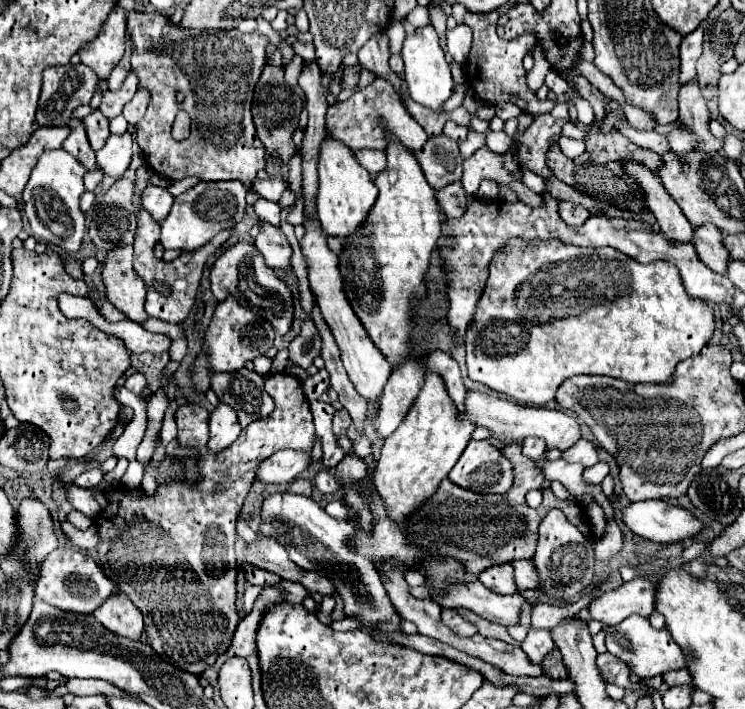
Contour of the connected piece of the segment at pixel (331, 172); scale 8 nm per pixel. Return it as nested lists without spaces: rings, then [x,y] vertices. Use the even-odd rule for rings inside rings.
[[[326,139],[320,149],[318,175],[320,175],[320,183],[318,183],[316,209],[324,233],[330,237],[354,235],[364,225],[364,219],[378,195],[378,189],[372,183],[368,171],[354,159],[354,153],[346,145],[334,139]]]

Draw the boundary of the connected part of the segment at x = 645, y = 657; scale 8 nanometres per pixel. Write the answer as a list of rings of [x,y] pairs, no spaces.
[[[640,615],[626,617],[620,625],[620,635],[624,635],[628,639],[628,647],[622,645],[620,641],[616,641],[612,635],[606,637],[606,647],[612,655],[622,659],[630,667],[632,673],[636,673],[642,679],[654,677],[654,675],[664,675],[668,671],[678,671],[678,669],[688,667],[688,655],[672,639],[670,631],[668,629],[654,629],[646,617],[640,617]]]

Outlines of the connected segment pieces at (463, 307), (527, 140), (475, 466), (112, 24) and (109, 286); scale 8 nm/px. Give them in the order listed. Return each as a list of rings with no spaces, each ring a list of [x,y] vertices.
[[[544,193],[542,195],[544,205],[542,207],[530,207],[526,203],[518,203],[512,207],[512,203],[496,199],[496,201],[478,201],[476,197],[468,197],[468,209],[460,219],[444,219],[442,221],[442,235],[454,235],[458,239],[458,247],[454,251],[442,251],[448,267],[450,267],[450,289],[448,289],[448,323],[452,329],[454,345],[466,343],[466,331],[472,325],[476,305],[482,297],[482,291],[488,281],[488,267],[492,261],[492,255],[502,251],[508,241],[518,233],[518,237],[526,241],[548,241],[548,239],[560,239],[564,243],[574,243],[576,231],[570,225],[564,225],[558,215],[558,201]]]
[[[540,115],[540,117],[534,117],[532,125],[528,125],[522,133],[520,133],[520,139],[518,139],[518,163],[520,167],[544,177],[544,179],[550,179],[552,177],[552,171],[548,169],[546,165],[546,153],[548,153],[548,139],[556,133],[560,133],[562,129],[562,121],[554,119],[552,115]]]
[[[470,441],[448,479],[476,493],[506,493],[512,483],[510,461],[488,441]]]
[[[116,5],[104,21],[100,35],[78,51],[84,65],[88,65],[100,79],[108,79],[126,49],[126,11]]]
[[[116,247],[106,253],[102,265],[102,281],[106,285],[108,301],[120,309],[128,319],[144,323],[148,319],[144,311],[144,281],[132,269],[132,247]]]

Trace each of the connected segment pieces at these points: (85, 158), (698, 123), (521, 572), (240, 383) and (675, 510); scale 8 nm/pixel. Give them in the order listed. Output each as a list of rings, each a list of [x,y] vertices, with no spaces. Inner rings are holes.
[[[80,119],[70,121],[70,135],[62,143],[62,149],[68,151],[70,155],[74,155],[88,171],[100,169],[98,163],[96,163],[96,157],[94,157],[92,147],[86,143],[86,129],[84,129],[84,125],[82,125]]]
[[[696,77],[682,85],[680,95],[678,95],[678,105],[680,105],[680,121],[686,123],[686,127],[690,127],[690,131],[694,131],[698,135],[698,139],[702,139],[702,143],[698,143],[696,149],[720,151],[722,141],[714,139],[710,129],[708,129],[710,111],[706,107],[706,99],[700,93]]]
[[[532,559],[516,561],[514,567],[516,567],[516,585],[518,585],[520,591],[524,591],[524,589],[540,589],[542,587],[540,577],[538,577],[538,569],[536,569]]]
[[[248,369],[236,371],[234,375],[214,375],[212,389],[222,403],[236,411],[242,429],[264,419],[274,409],[274,401],[264,389],[264,379]]]
[[[662,499],[630,503],[622,509],[622,523],[634,535],[654,543],[676,543],[706,533],[706,525],[702,525],[692,511],[668,505]]]

